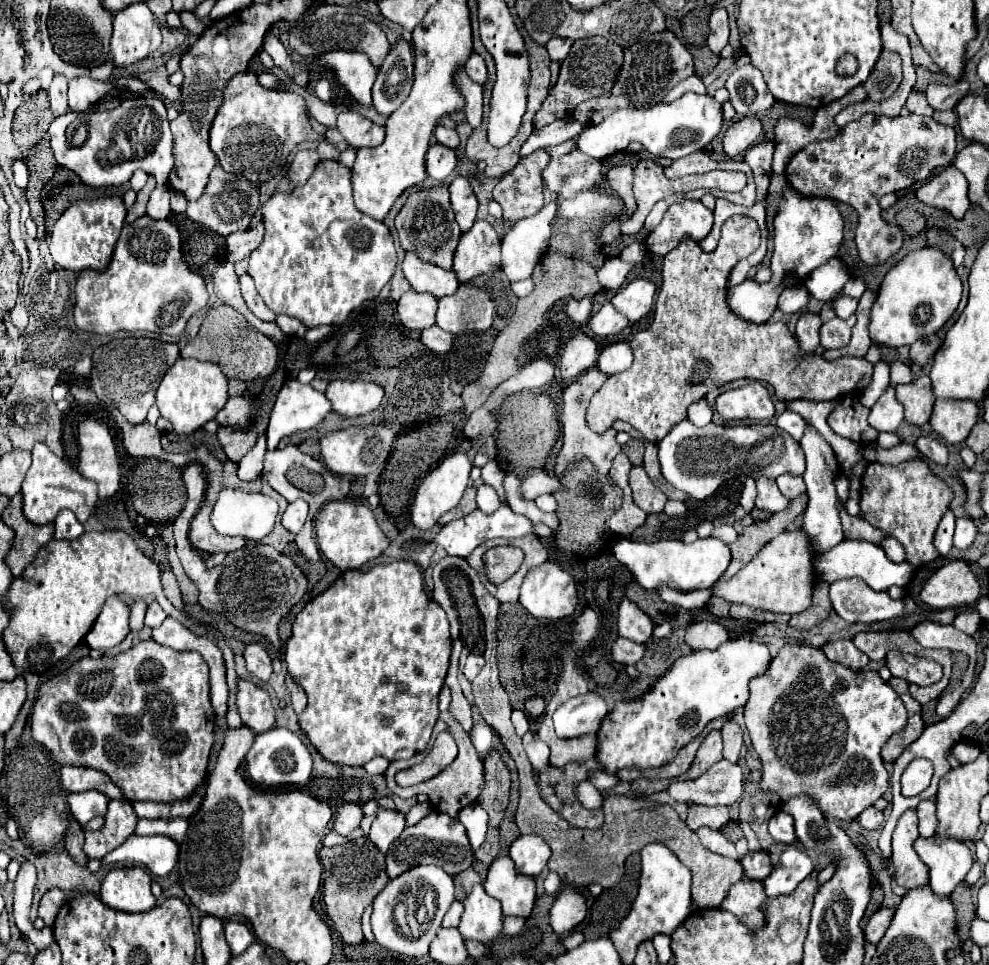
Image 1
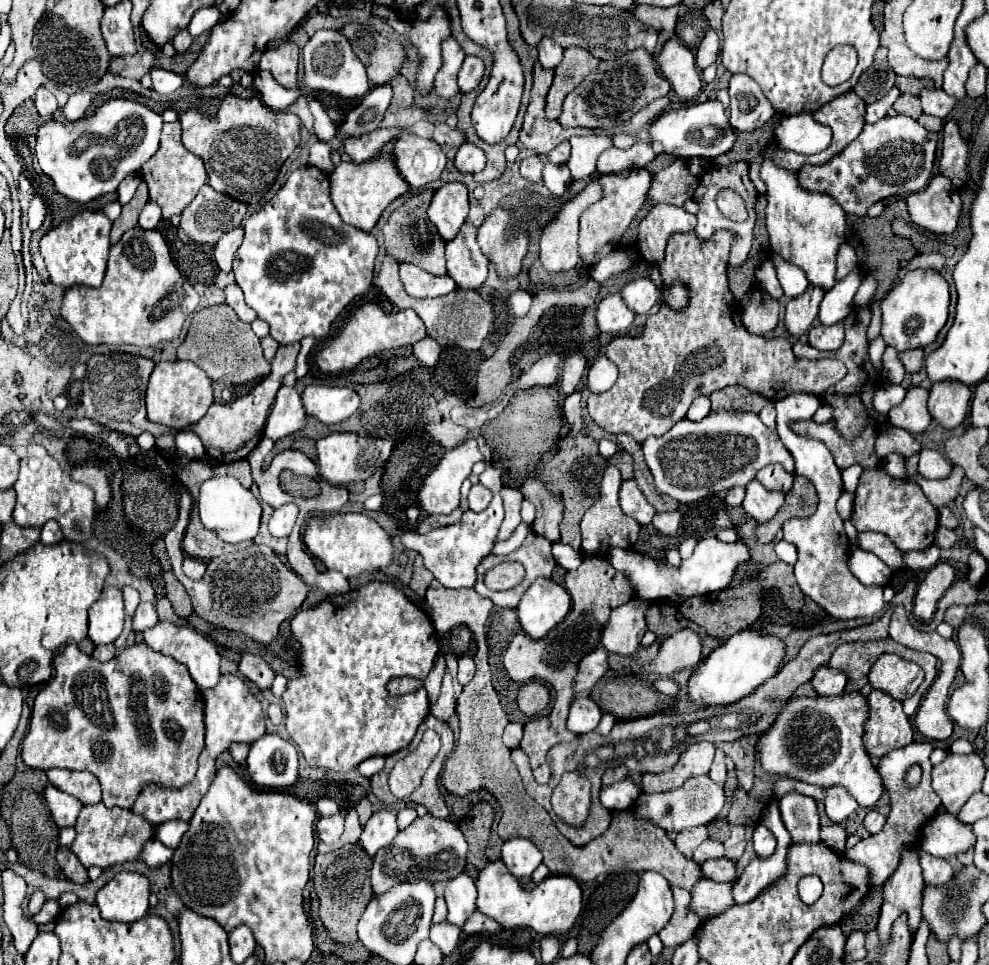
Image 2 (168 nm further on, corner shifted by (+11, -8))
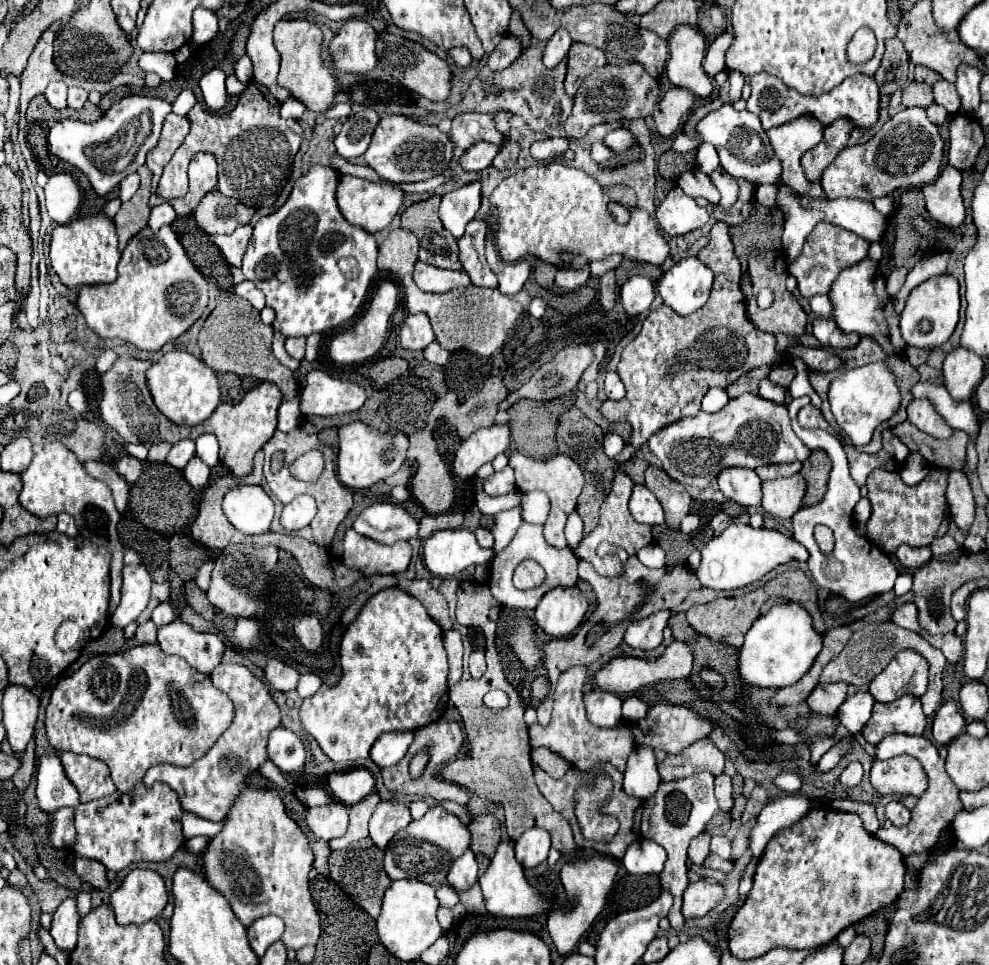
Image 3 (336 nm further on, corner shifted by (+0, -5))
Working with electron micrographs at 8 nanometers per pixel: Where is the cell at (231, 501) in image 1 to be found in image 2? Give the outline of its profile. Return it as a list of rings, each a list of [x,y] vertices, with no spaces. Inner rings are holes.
[[[212,477],[200,487],[200,519],[206,529],[212,529],[228,543],[242,543],[254,539],[260,527],[260,503],[250,489],[244,489],[236,477]]]

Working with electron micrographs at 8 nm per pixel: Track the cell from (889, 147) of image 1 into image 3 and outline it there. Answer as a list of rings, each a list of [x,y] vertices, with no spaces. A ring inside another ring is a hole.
[[[905,108],[891,116],[877,132],[875,136],[865,142],[863,146],[847,146],[843,148],[833,164],[829,164],[823,170],[821,186],[829,198],[859,198],[865,202],[873,202],[875,198],[883,198],[891,194],[897,188],[909,188],[909,186],[925,186],[933,180],[937,180],[939,164],[943,162],[943,138],[939,134],[939,128],[929,122],[923,108]]]

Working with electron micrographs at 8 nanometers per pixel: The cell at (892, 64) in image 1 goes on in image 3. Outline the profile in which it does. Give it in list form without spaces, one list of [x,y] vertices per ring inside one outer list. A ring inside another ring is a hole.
[[[897,38],[885,42],[883,60],[879,70],[875,72],[877,86],[881,86],[881,94],[893,94],[905,86],[907,66],[909,66],[909,58],[903,44]]]

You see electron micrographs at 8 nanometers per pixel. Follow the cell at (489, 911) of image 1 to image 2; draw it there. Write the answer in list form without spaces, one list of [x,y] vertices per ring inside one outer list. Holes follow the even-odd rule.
[[[458,873],[446,883],[444,899],[448,905],[448,919],[454,925],[464,925],[464,921],[476,911],[476,885],[466,873]]]

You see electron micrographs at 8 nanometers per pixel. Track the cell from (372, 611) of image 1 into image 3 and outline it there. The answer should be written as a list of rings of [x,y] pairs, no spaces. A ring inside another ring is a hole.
[[[385,588],[381,592],[377,592],[375,596],[371,596],[365,606],[359,610],[357,618],[349,624],[349,628],[345,630],[343,638],[341,638],[341,658],[339,658],[339,664],[341,664],[341,680],[337,686],[321,686],[313,696],[305,698],[301,708],[299,708],[299,718],[301,718],[301,724],[305,728],[307,734],[311,734],[317,744],[321,746],[321,750],[333,760],[333,762],[355,762],[359,758],[367,758],[369,756],[369,750],[371,746],[375,744],[375,740],[381,736],[381,734],[387,734],[387,732],[405,732],[405,730],[419,730],[435,720],[439,720],[445,712],[445,706],[447,706],[447,654],[445,654],[445,648],[443,648],[443,630],[437,626],[437,622],[427,614],[427,610],[423,608],[423,604],[409,596],[407,592],[399,590],[399,588]]]

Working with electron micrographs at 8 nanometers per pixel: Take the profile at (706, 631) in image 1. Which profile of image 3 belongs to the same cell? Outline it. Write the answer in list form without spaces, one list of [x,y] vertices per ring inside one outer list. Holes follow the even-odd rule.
[[[673,640],[667,648],[665,654],[653,662],[649,660],[641,660],[641,658],[629,658],[629,656],[621,656],[621,658],[613,658],[607,666],[603,666],[597,674],[595,674],[595,684],[601,690],[613,692],[613,694],[631,694],[643,686],[649,684],[657,684],[661,680],[677,680],[677,678],[689,678],[693,670],[693,648],[687,642],[677,642]]]

